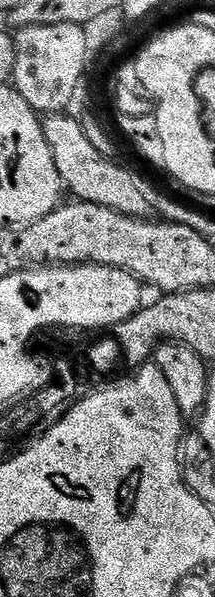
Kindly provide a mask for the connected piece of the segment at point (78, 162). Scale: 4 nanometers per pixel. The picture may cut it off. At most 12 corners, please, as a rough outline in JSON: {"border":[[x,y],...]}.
{"border":[[43,121],[72,198],[126,217],[159,219],[177,202],[99,155],[83,121]]}

